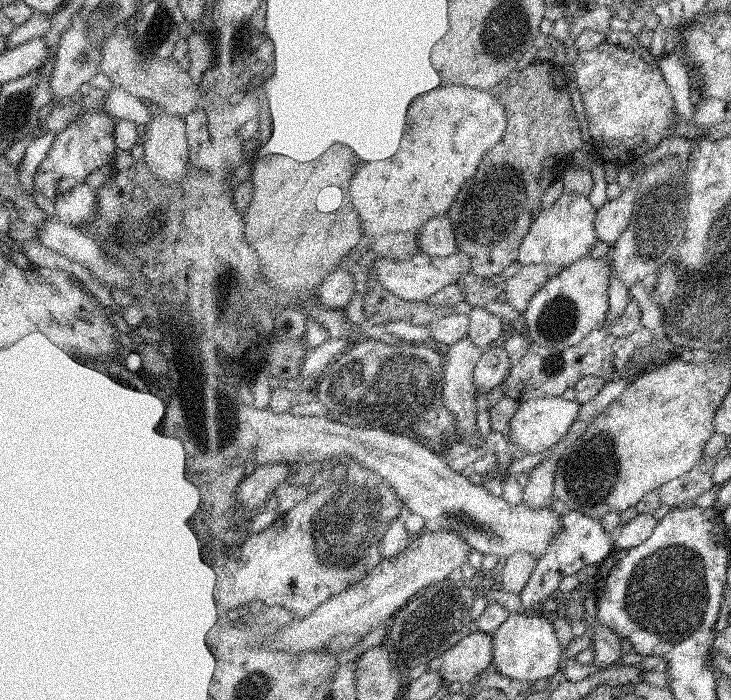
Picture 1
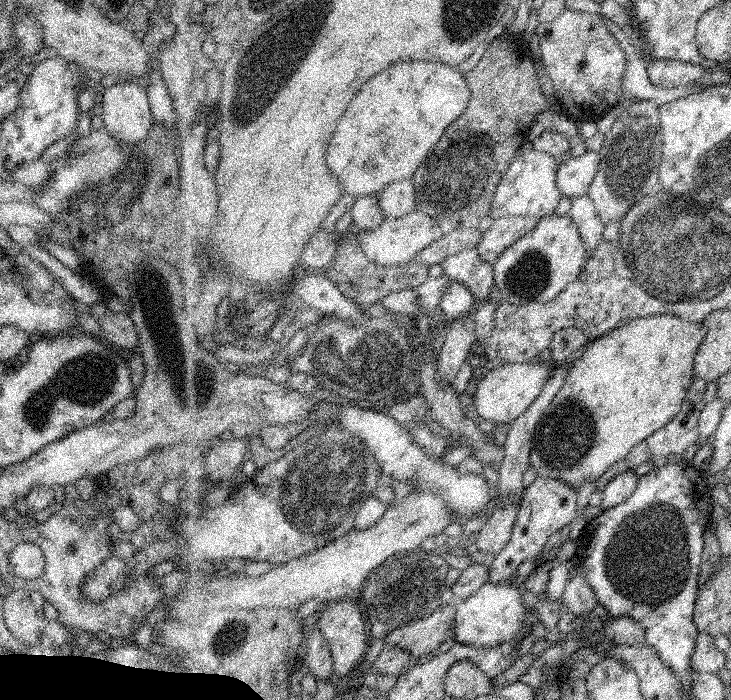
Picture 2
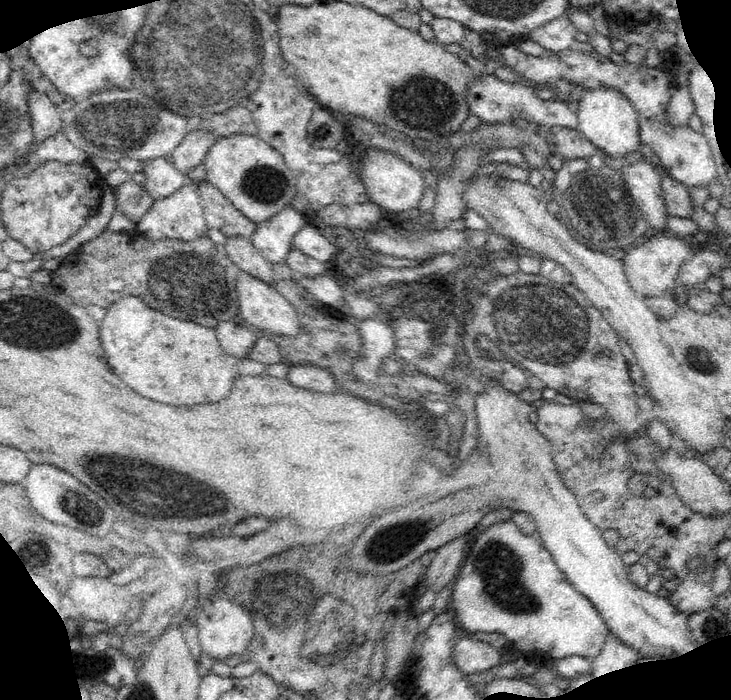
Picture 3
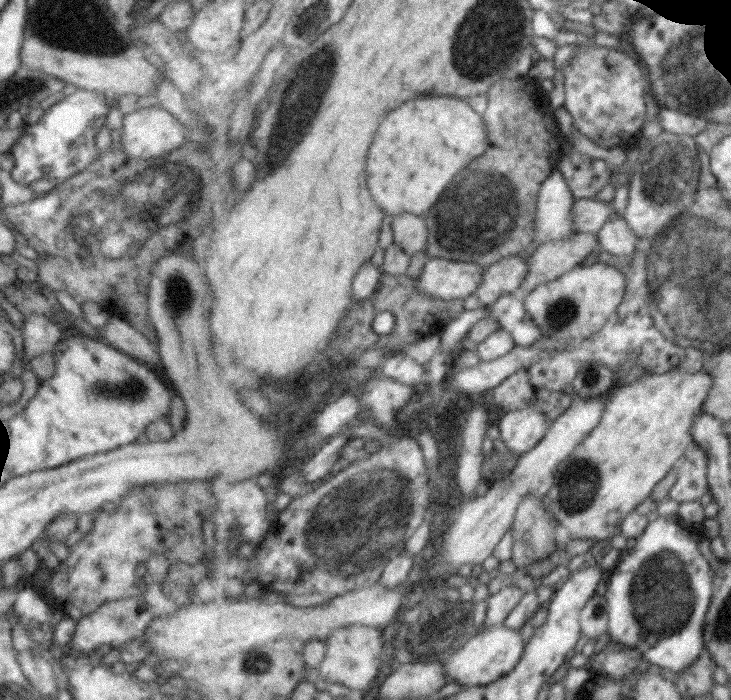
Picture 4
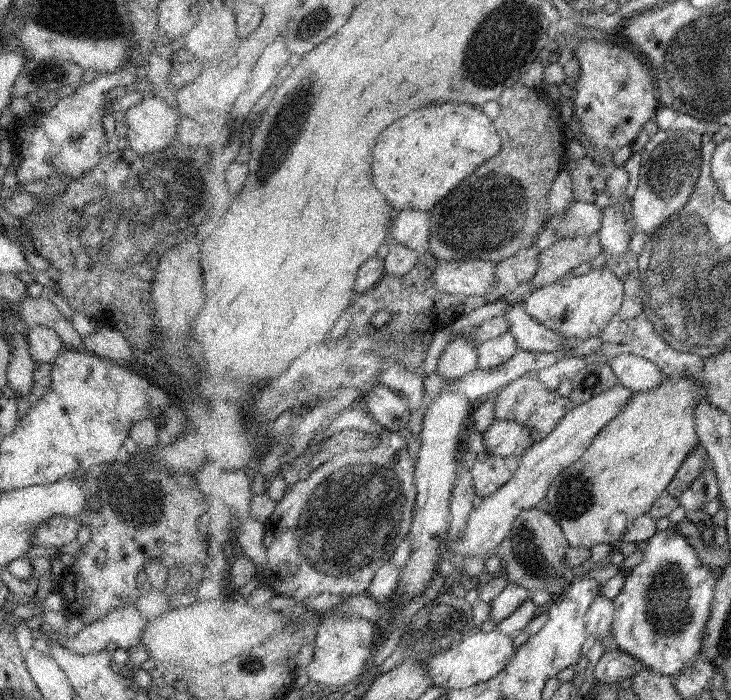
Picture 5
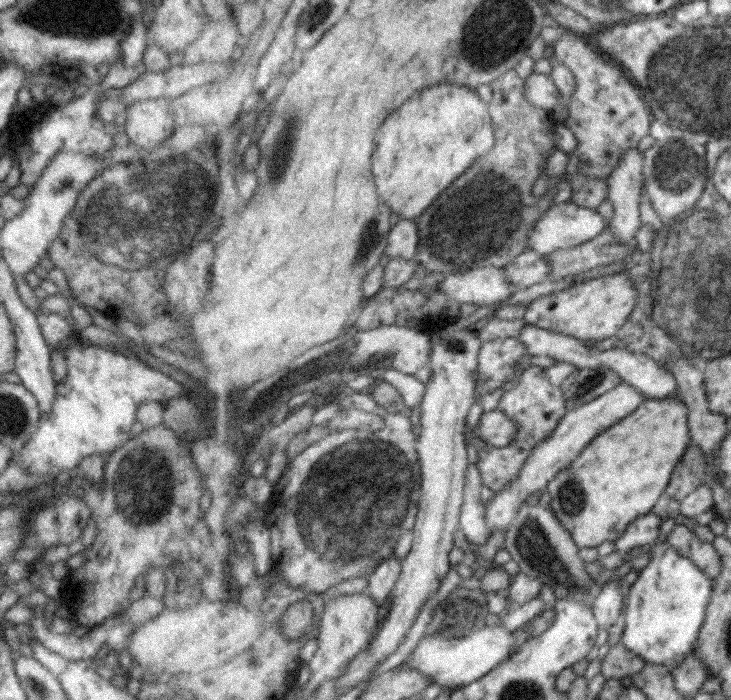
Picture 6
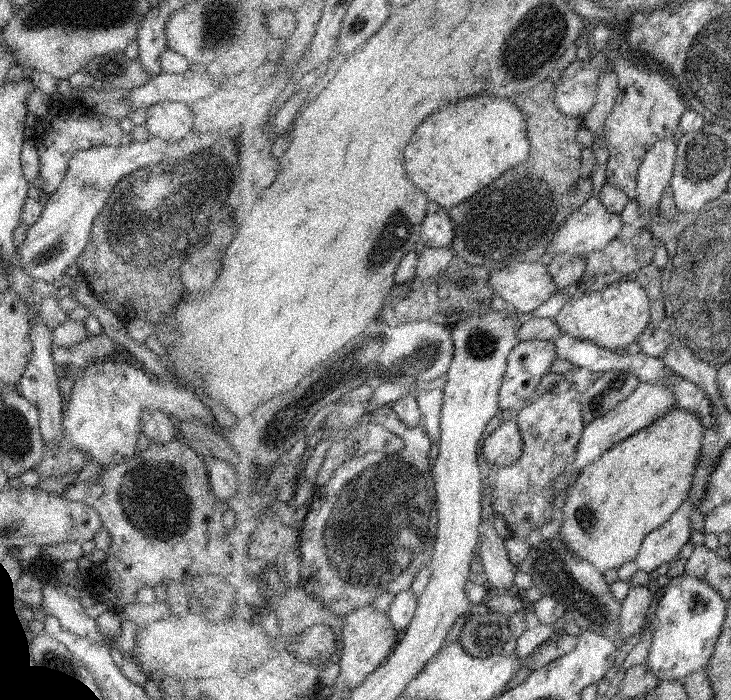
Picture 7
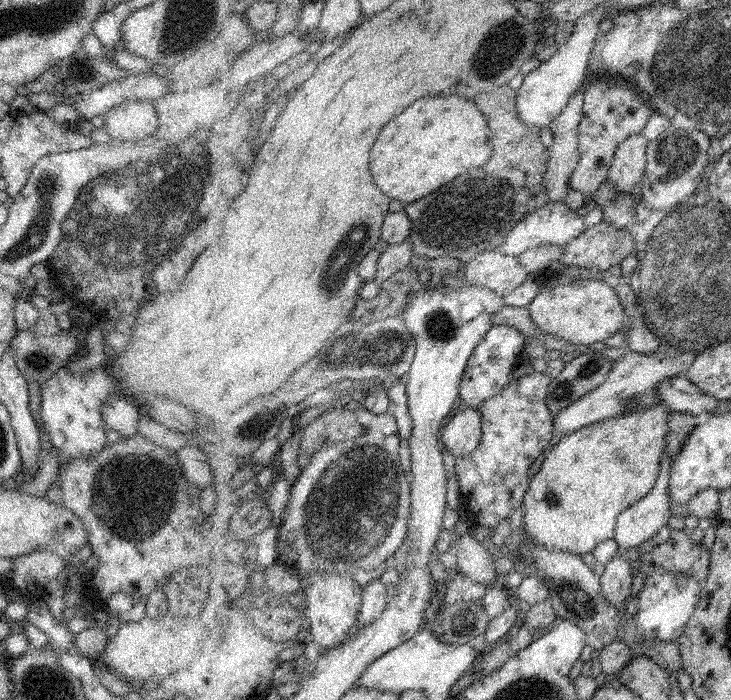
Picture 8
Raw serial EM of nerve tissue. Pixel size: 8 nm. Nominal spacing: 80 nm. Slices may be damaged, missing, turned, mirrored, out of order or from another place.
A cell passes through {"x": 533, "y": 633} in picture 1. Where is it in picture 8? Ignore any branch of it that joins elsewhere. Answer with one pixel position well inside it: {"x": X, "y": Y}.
{"x": 426, "y": 665}

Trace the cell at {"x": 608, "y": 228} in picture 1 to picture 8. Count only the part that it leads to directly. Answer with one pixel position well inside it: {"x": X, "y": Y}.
{"x": 555, "y": 225}

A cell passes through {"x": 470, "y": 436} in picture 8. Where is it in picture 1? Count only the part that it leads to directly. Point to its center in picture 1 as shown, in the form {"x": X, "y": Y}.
{"x": 541, "y": 424}

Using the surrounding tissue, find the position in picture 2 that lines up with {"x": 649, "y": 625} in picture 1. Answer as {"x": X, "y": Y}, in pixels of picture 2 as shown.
{"x": 631, "y": 585}

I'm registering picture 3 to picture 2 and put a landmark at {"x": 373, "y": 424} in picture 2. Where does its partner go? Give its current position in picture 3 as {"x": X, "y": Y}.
{"x": 471, "y": 299}

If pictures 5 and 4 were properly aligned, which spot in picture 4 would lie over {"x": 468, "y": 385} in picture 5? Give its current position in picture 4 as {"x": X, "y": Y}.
{"x": 475, "y": 381}

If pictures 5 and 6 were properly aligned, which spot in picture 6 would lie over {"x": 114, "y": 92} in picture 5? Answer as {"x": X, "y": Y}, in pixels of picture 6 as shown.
{"x": 122, "y": 92}

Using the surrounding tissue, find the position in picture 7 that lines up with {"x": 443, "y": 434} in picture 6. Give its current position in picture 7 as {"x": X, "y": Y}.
{"x": 459, "y": 452}

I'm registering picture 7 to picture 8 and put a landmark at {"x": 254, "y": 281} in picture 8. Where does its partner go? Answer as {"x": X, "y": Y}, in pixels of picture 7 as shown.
{"x": 285, "y": 265}

